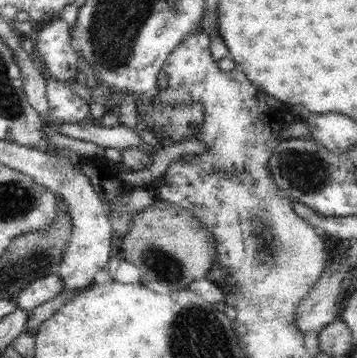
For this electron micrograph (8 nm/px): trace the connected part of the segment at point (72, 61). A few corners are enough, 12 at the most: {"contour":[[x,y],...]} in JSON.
{"contour":[[62,17],[43,25],[35,45],[51,77],[80,77],[71,28]]}

